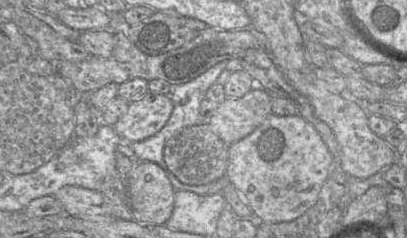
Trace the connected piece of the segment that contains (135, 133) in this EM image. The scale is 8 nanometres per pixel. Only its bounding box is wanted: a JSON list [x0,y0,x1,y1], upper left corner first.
[113,92,173,142]

